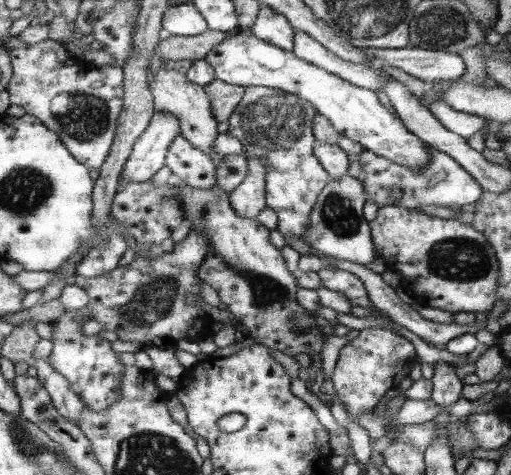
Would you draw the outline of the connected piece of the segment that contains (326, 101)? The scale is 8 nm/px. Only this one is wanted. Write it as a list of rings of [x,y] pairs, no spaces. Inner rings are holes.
[[[239,29],[211,48],[204,59],[213,66],[215,79],[226,84],[245,88],[266,86],[305,99],[336,128],[340,136],[358,142],[374,155],[390,159],[390,162],[401,163],[410,170],[419,170],[430,160],[426,144],[402,123],[398,115],[382,106],[376,91],[353,86],[345,79],[338,78],[338,75],[298,58],[293,51],[282,50],[282,47],[274,46],[265,39],[256,38],[252,33],[248,34]]]

